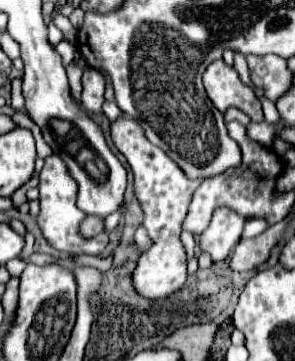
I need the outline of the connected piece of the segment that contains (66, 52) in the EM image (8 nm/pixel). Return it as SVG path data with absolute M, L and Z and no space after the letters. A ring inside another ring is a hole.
M65 40L60 41L60 43L56 45L56 51L60 53L64 66L67 66L70 62L72 62L74 58L74 47L72 47L70 43L66 43Z

